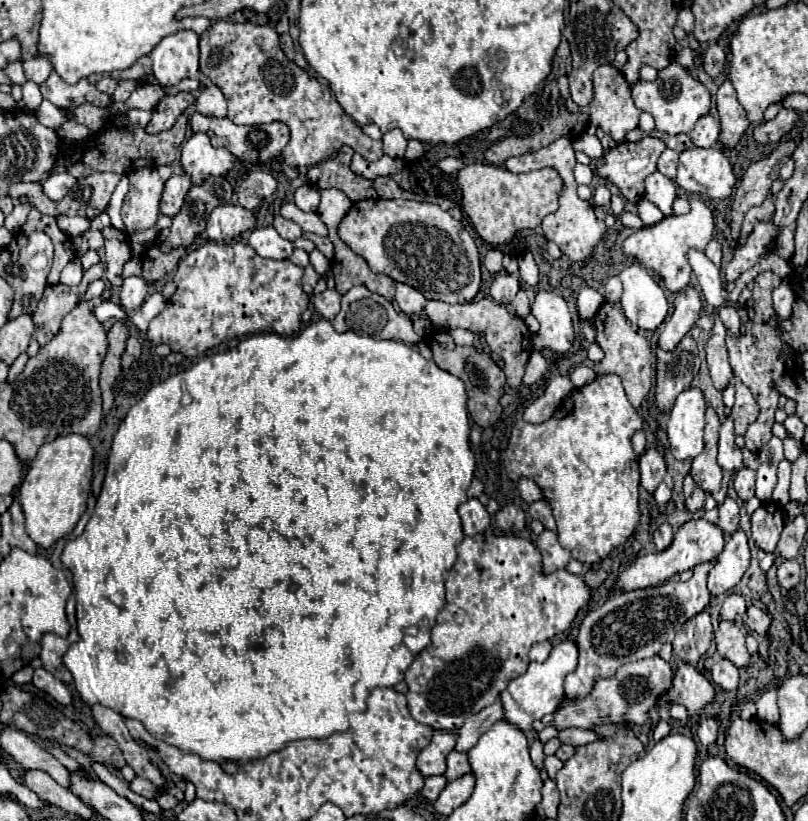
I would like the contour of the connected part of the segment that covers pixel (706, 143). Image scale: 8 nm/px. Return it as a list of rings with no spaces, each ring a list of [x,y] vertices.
[[[708,114],[696,122],[690,138],[698,148],[712,148],[718,142],[718,134],[720,134],[720,124]]]

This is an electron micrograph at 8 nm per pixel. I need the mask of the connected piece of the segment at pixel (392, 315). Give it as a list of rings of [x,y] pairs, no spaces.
[[[354,286],[342,296],[342,310],[332,324],[338,332],[352,330],[356,334],[372,336],[376,340],[402,340],[406,344],[416,344],[420,340],[420,336],[416,336],[416,332],[412,330],[412,320],[396,312],[390,300],[376,292],[370,292],[366,286]]]

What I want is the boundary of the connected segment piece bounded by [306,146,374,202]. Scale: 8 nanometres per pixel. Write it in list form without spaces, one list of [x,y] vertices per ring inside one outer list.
[[[344,146],[336,158],[326,160],[324,166],[312,166],[306,174],[308,184],[316,186],[318,190],[326,190],[326,188],[338,188],[344,194],[348,194],[348,198],[352,198],[352,202],[360,202],[366,198],[374,198],[374,186],[370,180],[354,174],[350,170],[350,158],[352,158],[352,148]]]

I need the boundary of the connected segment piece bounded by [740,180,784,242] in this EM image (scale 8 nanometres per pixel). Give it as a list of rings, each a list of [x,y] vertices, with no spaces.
[[[776,180],[766,196],[766,200],[760,204],[760,206],[754,206],[752,210],[746,212],[746,218],[744,218],[744,224],[742,224],[742,236],[740,236],[740,242],[746,240],[746,236],[752,232],[754,228],[754,222],[758,220],[772,220],[772,214],[774,214],[774,200],[776,200],[776,194],[778,190],[782,188],[782,180]]]

